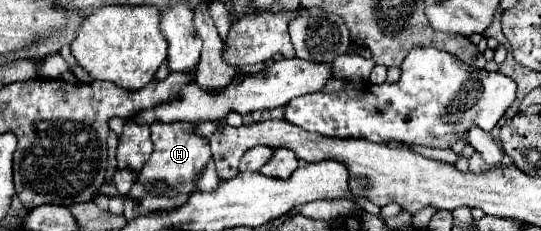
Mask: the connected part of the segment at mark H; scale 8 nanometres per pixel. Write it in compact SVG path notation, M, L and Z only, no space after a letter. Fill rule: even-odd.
M154 123L152 129L152 143L154 151L140 171L140 183L146 187L152 187L154 183L164 183L178 195L190 195L196 189L196 181L200 173L204 171L208 159L212 159L208 151L208 141L204 137L194 135L194 123Z

